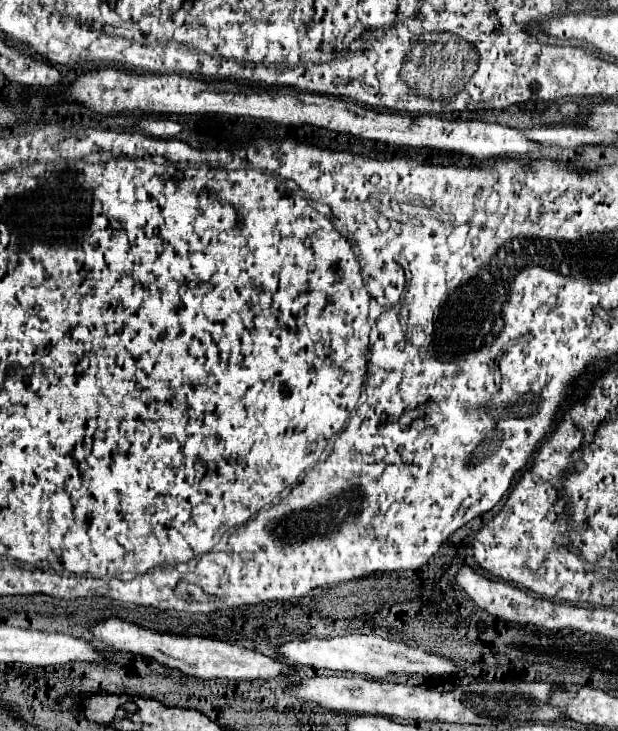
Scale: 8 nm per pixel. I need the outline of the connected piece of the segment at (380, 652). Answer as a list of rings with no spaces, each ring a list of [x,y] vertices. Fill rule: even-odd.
[[[339,636],[329,640],[293,640],[277,650],[291,666],[309,666],[313,670],[329,670],[343,674],[361,674],[369,678],[387,678],[389,674],[419,674],[419,676],[447,676],[457,670],[457,666],[437,654],[429,654],[419,648],[411,648],[399,642],[391,642],[379,636]]]

